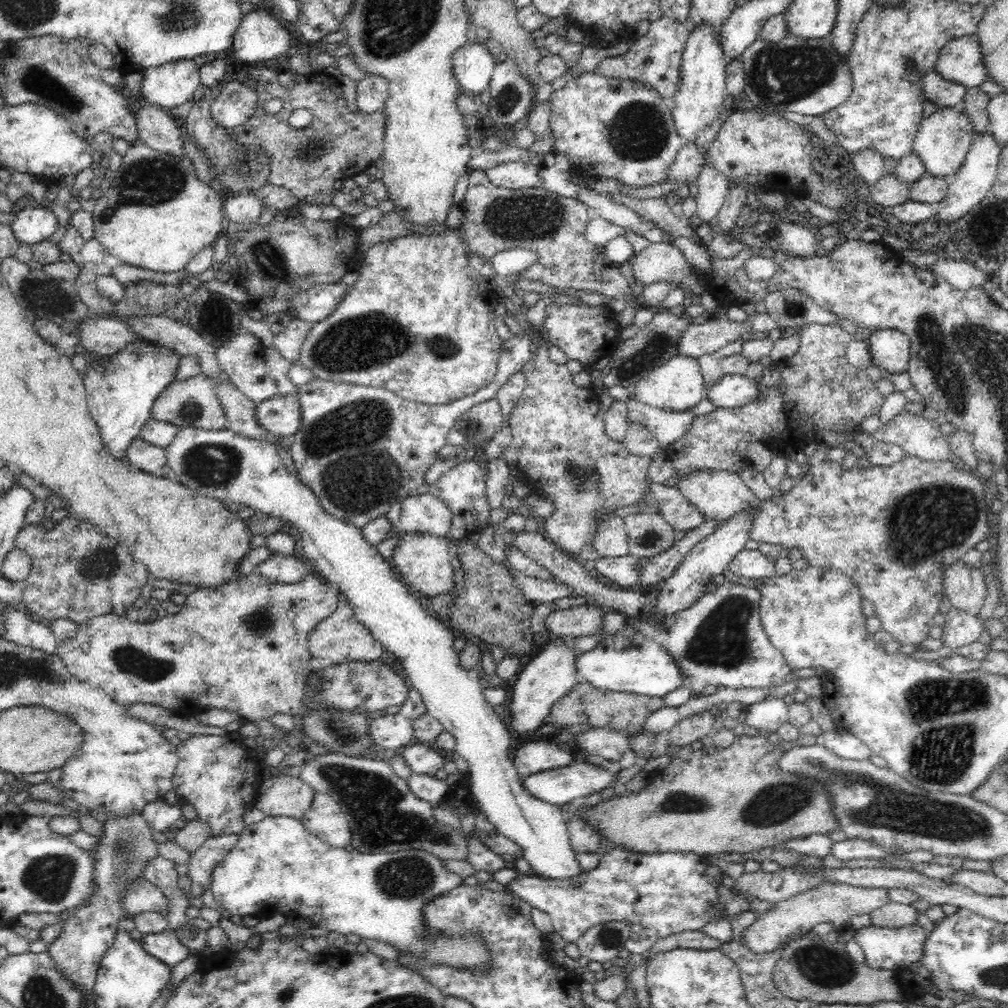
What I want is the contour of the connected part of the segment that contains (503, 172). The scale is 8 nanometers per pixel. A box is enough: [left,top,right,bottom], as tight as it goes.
[486,162,542,190]

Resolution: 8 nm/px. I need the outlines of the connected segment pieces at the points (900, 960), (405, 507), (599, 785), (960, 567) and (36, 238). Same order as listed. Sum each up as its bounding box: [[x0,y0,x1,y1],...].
[[854,925,929,971],[392,494,451,537],[521,761,614,805],[942,560,988,616],[11,204,58,246]]

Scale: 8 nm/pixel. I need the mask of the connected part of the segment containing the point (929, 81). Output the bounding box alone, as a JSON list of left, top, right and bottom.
[919,70,967,108]

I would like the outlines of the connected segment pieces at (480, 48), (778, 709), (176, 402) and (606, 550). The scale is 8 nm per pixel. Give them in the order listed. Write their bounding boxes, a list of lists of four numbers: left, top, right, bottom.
[[452,40,497,97],[745,697,789,733],[150,373,226,429],[593,515,629,558]]

